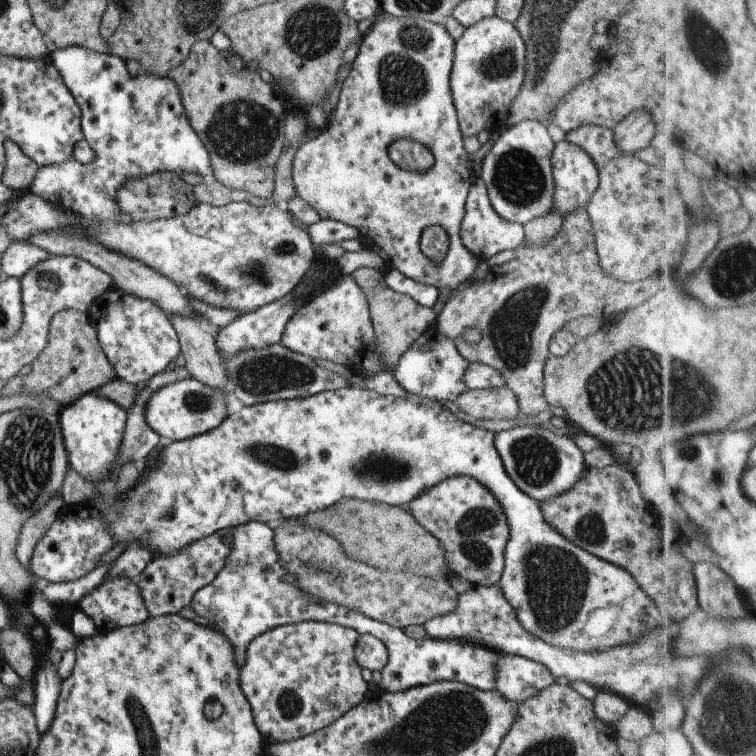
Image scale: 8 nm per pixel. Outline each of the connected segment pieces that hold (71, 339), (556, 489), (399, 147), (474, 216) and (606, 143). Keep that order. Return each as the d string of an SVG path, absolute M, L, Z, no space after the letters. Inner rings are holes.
M65 309L54 314L46 347L36 356L31 368L22 381L23 394L42 395L42 398L48 398L51 406L58 402L61 407L67 407L84 394L96 393L117 379L114 366L108 362L89 316L77 309Z
M530 425L502 430L494 434L494 442L506 474L519 490L538 502L566 494L576 482L580 482L578 478L582 478L582 472L586 470L584 453L573 438L554 434L547 428Z
M398 138L388 146L390 159L408 172L426 172L433 164L430 150L412 138Z
M479 177L468 190L465 214L459 234L466 250L484 261L488 261L502 251L516 249L524 239L524 230L520 224L506 221L494 211L485 183Z
M586 124L566 132L564 138L593 158L598 170L614 157L622 154L615 143L613 130L608 127Z

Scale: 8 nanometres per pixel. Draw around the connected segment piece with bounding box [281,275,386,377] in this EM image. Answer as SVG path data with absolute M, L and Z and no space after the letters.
M342 275L332 287L302 306L296 316L290 318L281 344L314 361L322 358L343 365L359 376L371 377L386 372L386 358L380 358L382 354L378 352L368 298L351 275Z

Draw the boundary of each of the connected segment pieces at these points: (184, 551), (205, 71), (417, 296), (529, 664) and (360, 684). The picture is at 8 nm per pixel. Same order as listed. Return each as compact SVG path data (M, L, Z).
M226 528L206 538L194 540L192 544L184 546L172 556L153 557L136 579L150 617L177 614L186 606L190 606L196 592L217 578L218 570L226 562L230 550L232 538L230 528Z
M197 41L188 58L170 70L167 76L178 86L184 114L209 153L215 170L213 180L226 188L249 192L257 198L273 197L276 164L284 149L286 116L290 111L274 85L263 81L260 74L251 71L233 51L218 50L210 41Z
M386 269L386 280L396 291L410 296L417 304L422 307L432 309L438 302L438 288L434 286L420 284L406 276L403 276L395 269Z
M500 655L494 664L494 672L494 690L498 690L506 700L516 703L532 698L557 682L545 666L520 656Z
M304 621L290 625L281 625L273 630L268 630L261 636L254 638L254 640L248 644L246 648L246 663L244 667L240 669L239 684L242 693L246 696L250 704L254 722L258 730L260 730L260 734L262 734L265 746L272 742L290 742L290 740L297 740L298 738L303 738L308 734L321 730L336 722L342 714L346 714L350 708L354 708L356 704L360 704L362 698L366 697L366 694L370 690L368 689L367 682L365 682L362 677L361 671L363 669L360 667L360 664L356 662L356 658L354 658L354 648L356 648L356 642L358 642L359 636L356 630L346 628L346 626L339 626L338 624L322 621Z

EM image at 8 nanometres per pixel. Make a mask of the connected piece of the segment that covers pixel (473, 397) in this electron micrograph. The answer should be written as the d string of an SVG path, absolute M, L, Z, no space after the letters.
M506 386L467 389L455 402L474 420L516 420L521 416L516 396Z

